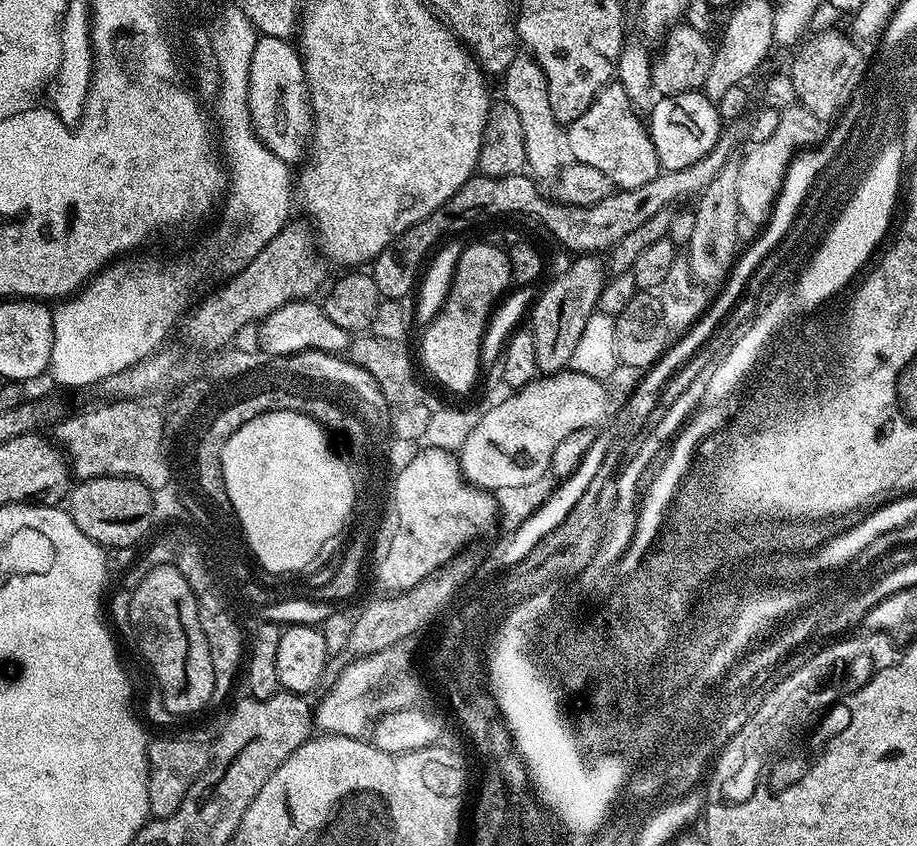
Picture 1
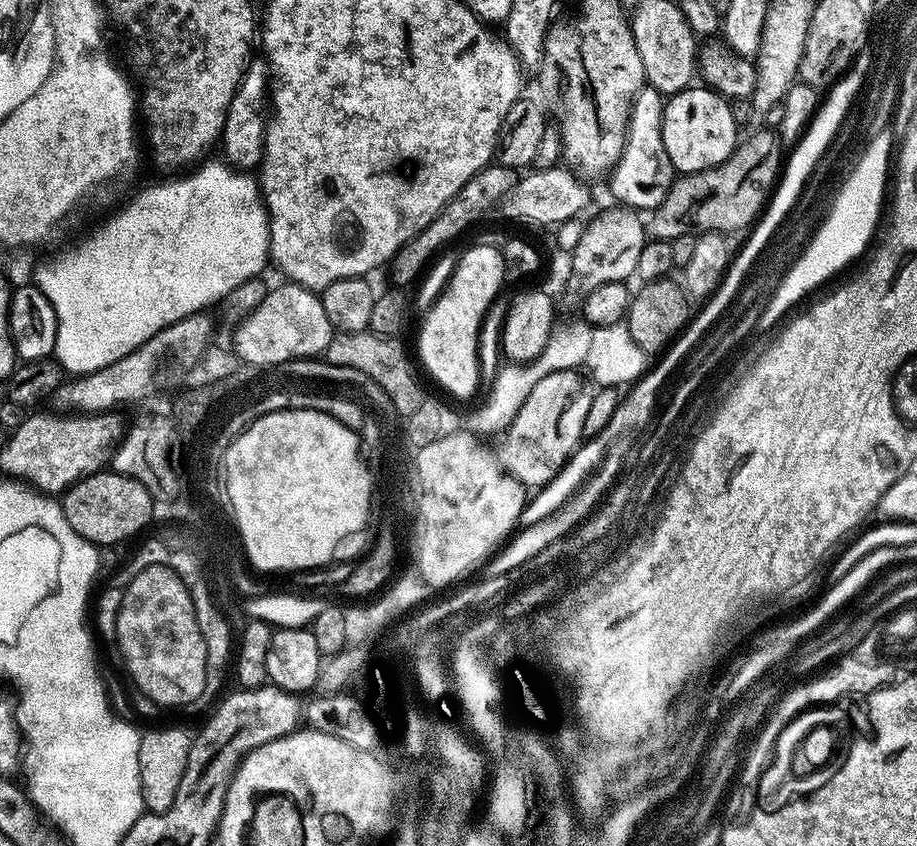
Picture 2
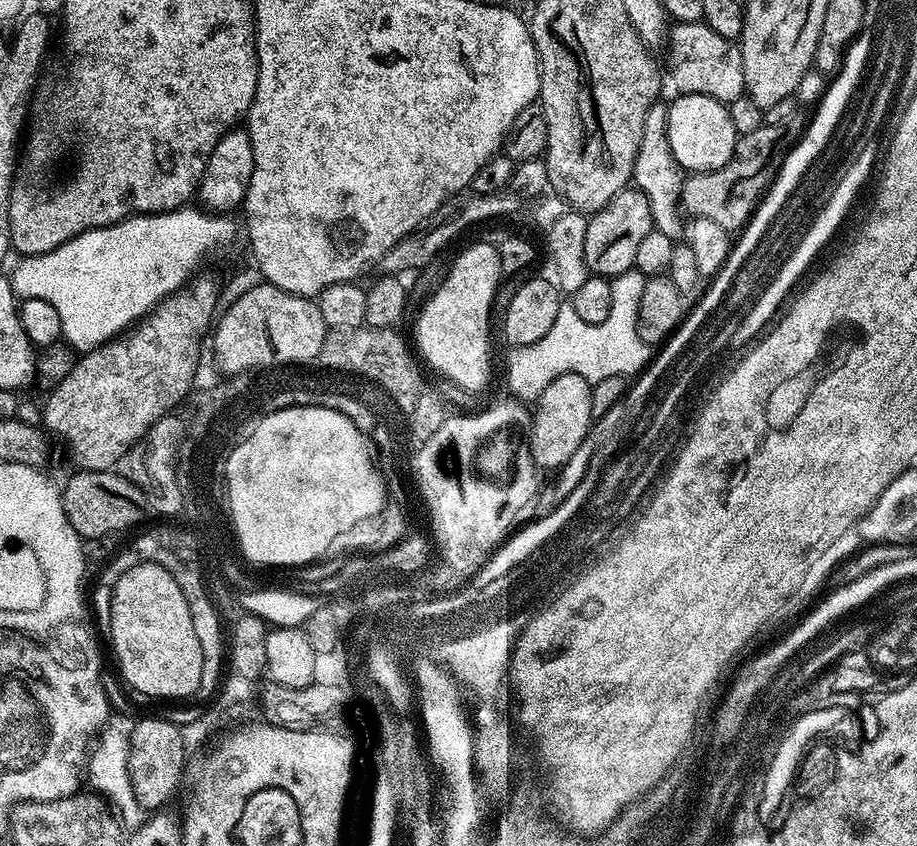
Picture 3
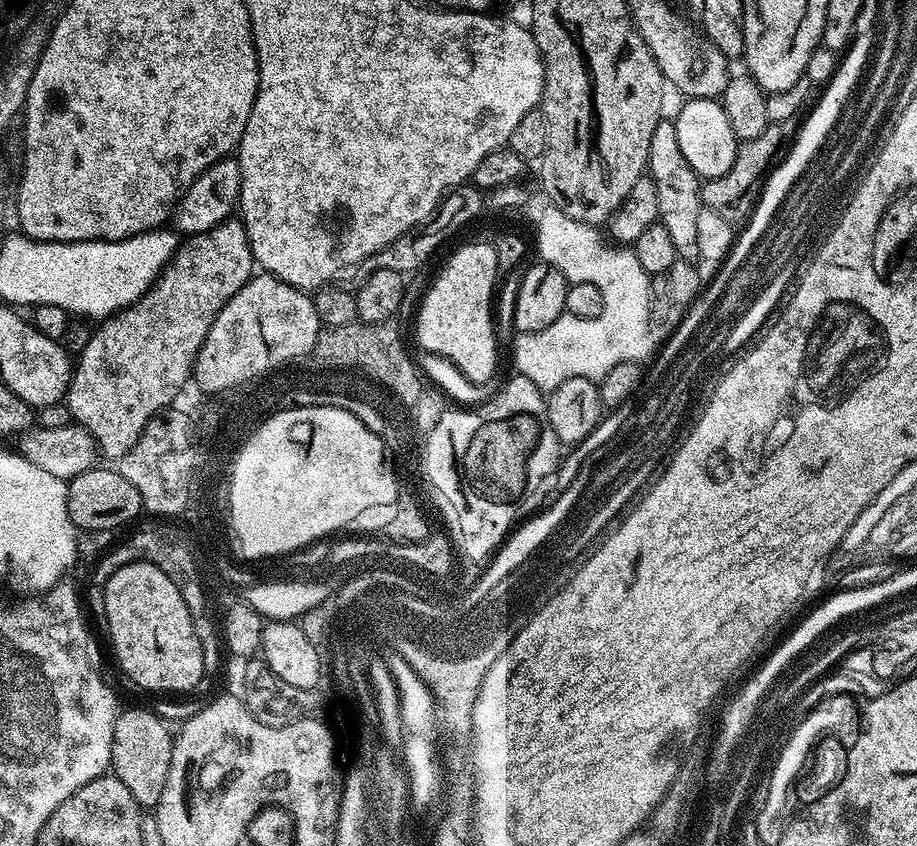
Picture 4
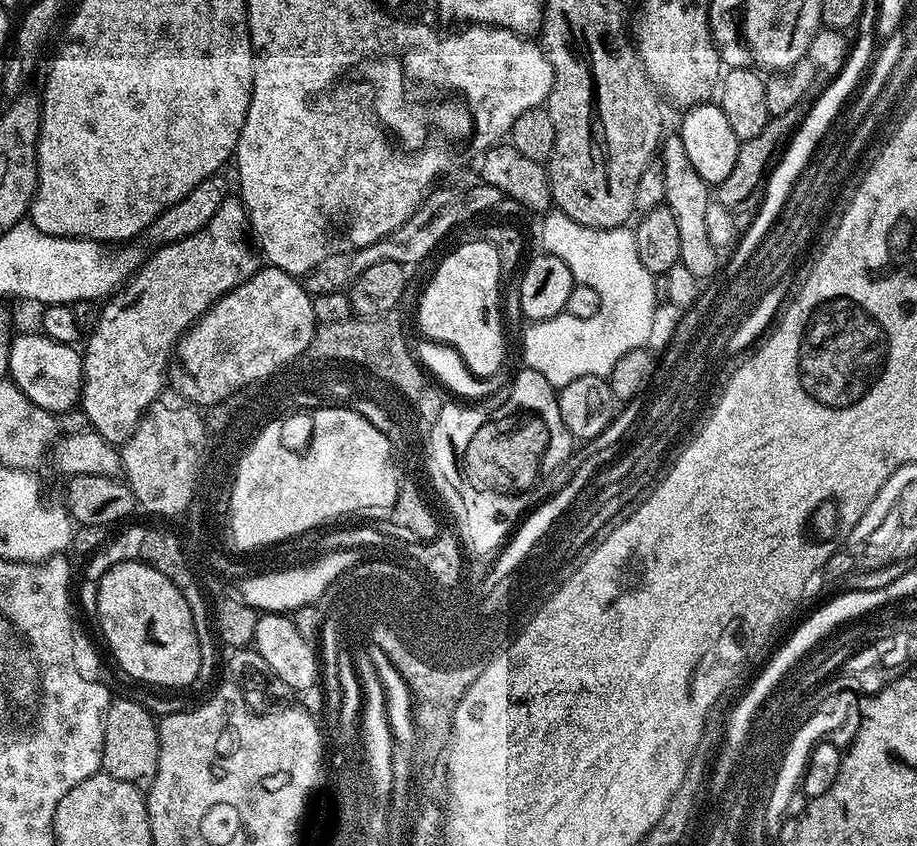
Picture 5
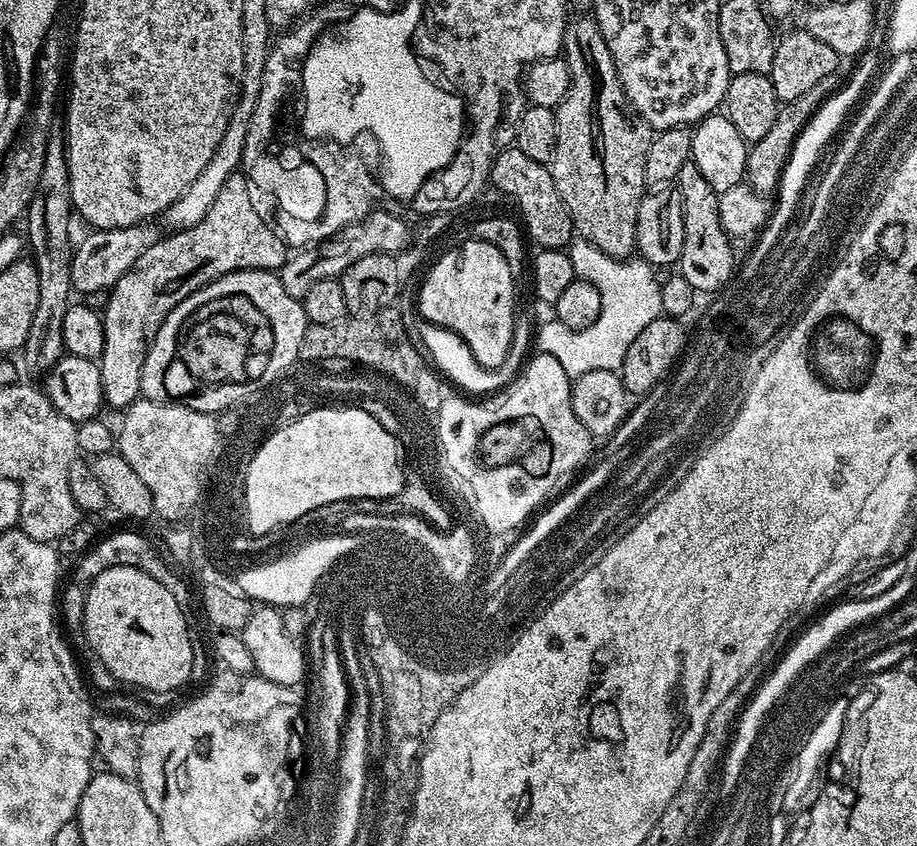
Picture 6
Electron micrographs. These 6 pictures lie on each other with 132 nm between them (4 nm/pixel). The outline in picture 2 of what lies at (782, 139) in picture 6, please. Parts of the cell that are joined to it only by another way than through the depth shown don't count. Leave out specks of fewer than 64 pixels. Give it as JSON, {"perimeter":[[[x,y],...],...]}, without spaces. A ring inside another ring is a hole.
{"perimeter":[[[759,131],[745,140],[743,137],[728,159],[716,168],[677,175],[664,201],[647,213],[647,239],[671,241],[688,233],[733,234],[739,228],[747,229],[761,215],[773,191],[779,163],[778,152],[782,147],[782,141],[775,131]]]}

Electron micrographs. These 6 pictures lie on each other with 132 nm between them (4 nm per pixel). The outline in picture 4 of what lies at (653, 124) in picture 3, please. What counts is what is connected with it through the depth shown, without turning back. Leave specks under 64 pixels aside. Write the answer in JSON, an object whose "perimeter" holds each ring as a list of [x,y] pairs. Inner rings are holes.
{"perimeter":[[[662,118],[658,126],[654,126],[654,138],[650,138],[646,172],[658,190],[659,223],[666,226],[666,231],[674,241],[677,257],[695,261],[698,254],[698,214],[702,207],[700,202],[702,180],[692,169],[690,162],[686,162],[686,154],[682,154],[682,146],[678,146],[676,126],[671,119]]]}

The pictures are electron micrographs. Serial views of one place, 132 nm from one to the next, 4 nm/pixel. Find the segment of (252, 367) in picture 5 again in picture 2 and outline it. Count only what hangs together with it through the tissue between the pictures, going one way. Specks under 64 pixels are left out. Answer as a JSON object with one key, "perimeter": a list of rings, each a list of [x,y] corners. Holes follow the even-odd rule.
{"perimeter":[[[284,282],[281,288],[273,287],[265,300],[240,321],[235,329],[235,354],[241,361],[285,360],[316,358],[332,341],[334,329],[319,295],[301,284]]]}

